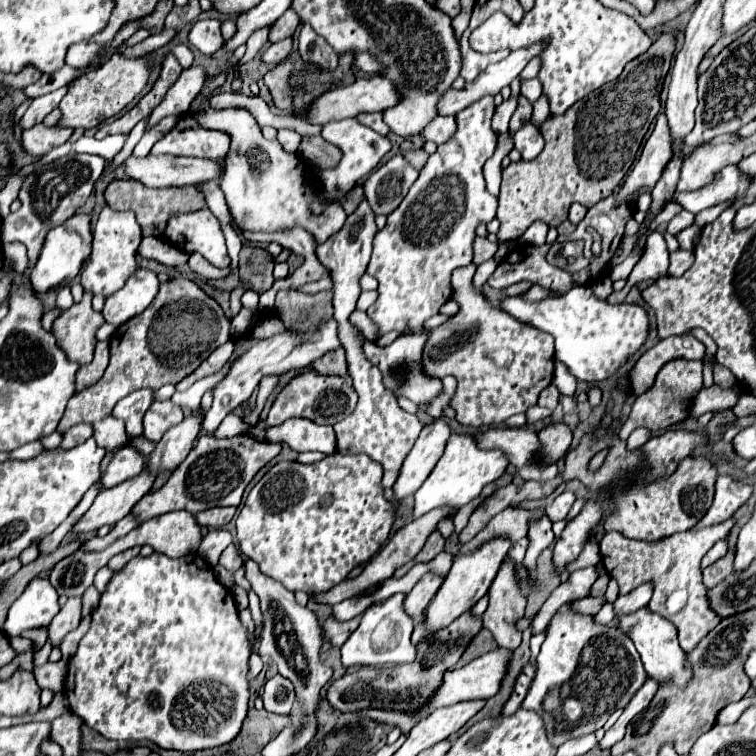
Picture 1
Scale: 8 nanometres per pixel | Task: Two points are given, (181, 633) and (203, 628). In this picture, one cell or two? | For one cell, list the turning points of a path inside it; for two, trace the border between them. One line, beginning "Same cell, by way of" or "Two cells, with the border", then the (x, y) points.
Same cell, by way of (192, 633)

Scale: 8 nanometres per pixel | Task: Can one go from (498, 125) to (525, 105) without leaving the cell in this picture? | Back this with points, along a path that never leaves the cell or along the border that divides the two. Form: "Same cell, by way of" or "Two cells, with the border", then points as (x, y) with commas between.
Two cells, with the border (510, 132), (510, 119), (512, 118), (514, 111), (516, 111), (517, 109), (518, 101), (521, 96)

